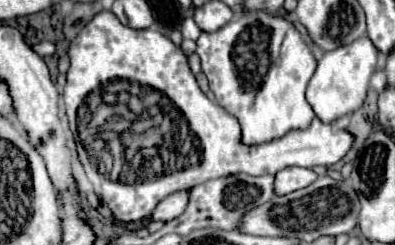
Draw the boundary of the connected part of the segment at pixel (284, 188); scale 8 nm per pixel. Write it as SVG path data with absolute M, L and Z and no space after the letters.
M286 167L282 171L276 173L276 195L286 195L298 189L308 187L310 183L314 183L318 179L318 175L312 169L304 169L304 167Z

